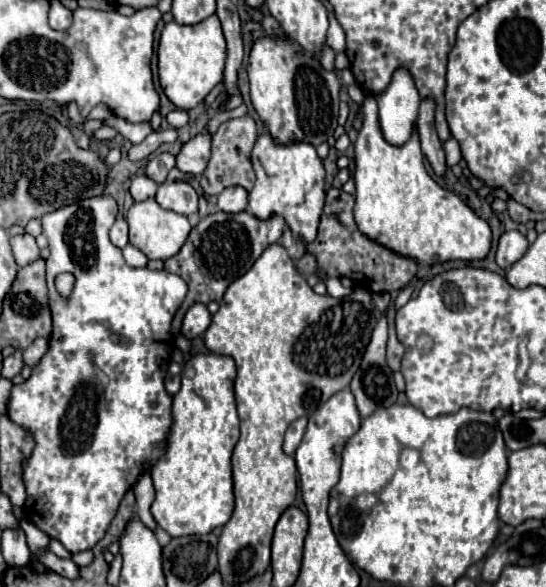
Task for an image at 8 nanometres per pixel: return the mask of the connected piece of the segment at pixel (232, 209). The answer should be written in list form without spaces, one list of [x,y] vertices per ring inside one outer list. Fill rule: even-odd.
[[[227,187],[219,195],[217,205],[225,213],[241,213],[247,209],[247,191],[243,187]]]

